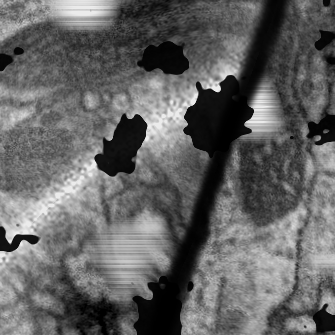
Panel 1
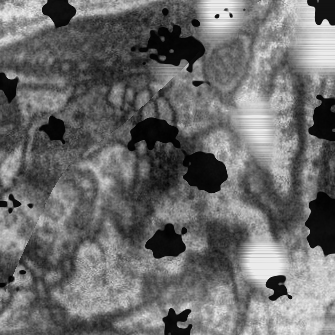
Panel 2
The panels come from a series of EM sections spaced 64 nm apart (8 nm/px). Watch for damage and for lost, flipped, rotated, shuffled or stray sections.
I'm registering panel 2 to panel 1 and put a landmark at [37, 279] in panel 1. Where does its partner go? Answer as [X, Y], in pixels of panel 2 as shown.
[54, 267]

